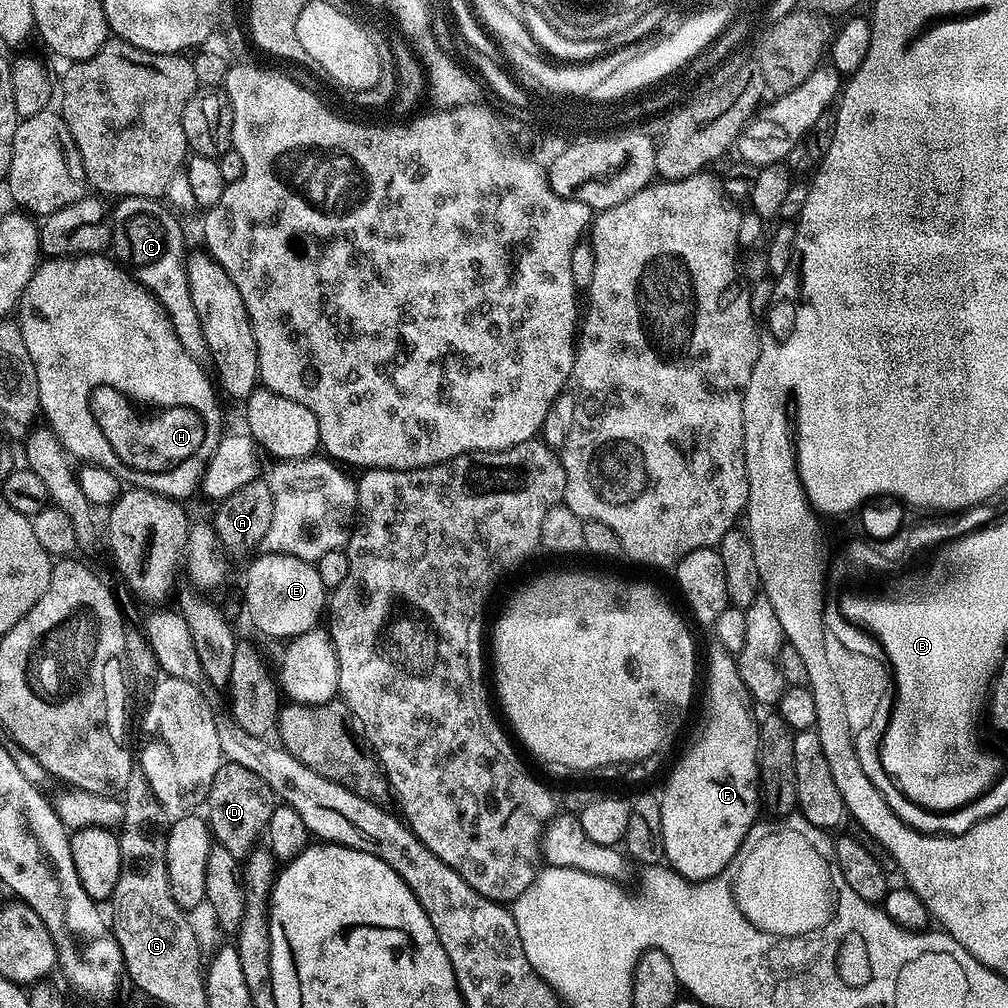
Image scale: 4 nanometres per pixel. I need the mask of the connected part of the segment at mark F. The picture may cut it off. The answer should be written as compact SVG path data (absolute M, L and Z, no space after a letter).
M721 655L721 660L716 660L708 668L708 721L704 724L704 729L700 732L700 737L692 744L692 749L677 762L672 768L672 773L668 776L668 781L664 784L664 792L659 793L660 805L662 806L662 842L664 843L664 860L667 867L675 870L680 876L685 876L687 880L709 880L717 876L738 854L738 850L749 839L748 831L752 828L752 823L756 820L756 815L762 812L762 797L760 795L760 720L752 717L754 701L746 686L742 682L740 665L731 655Z

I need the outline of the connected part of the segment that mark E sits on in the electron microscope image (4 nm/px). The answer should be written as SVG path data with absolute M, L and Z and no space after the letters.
M265 552L256 558L244 576L244 604L248 607L253 626L264 636L277 636L280 642L287 642L293 636L306 634L317 627L326 612L326 589L322 586L322 578L318 578L315 563L281 552Z

